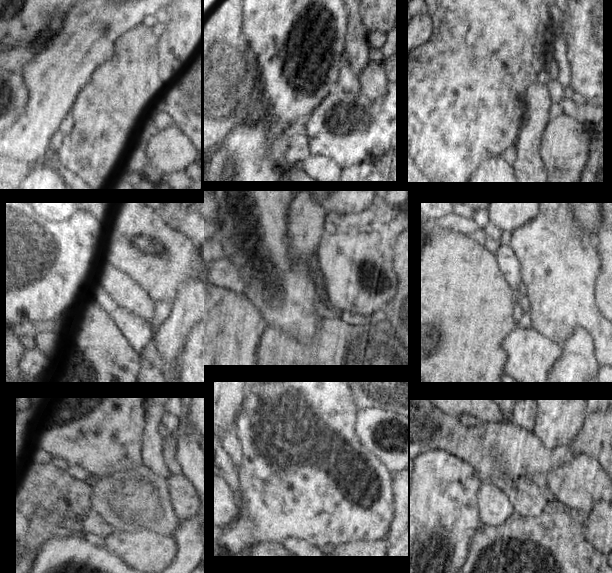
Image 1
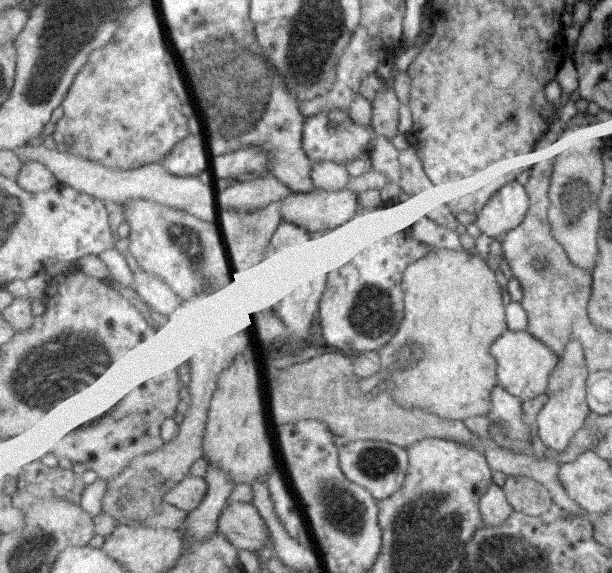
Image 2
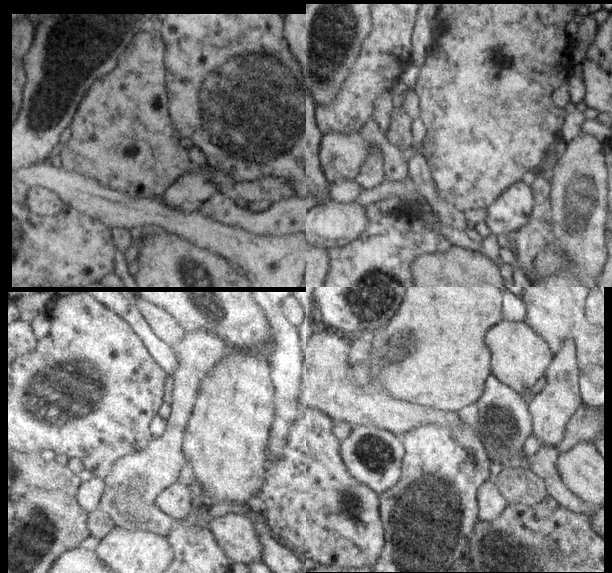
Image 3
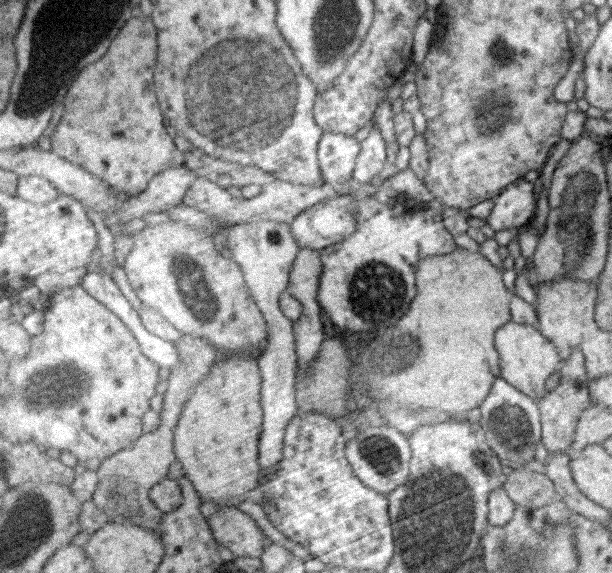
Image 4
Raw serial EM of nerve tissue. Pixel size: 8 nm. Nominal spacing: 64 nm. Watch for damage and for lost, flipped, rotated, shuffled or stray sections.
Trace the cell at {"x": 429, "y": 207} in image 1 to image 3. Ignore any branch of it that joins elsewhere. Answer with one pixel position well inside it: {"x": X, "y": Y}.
{"x": 418, "y": 167}

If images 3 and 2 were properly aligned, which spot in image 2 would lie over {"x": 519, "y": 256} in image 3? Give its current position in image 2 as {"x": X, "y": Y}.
{"x": 513, "y": 258}

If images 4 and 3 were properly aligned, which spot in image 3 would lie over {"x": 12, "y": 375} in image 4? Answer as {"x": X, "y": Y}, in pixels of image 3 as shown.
{"x": 20, "y": 380}

